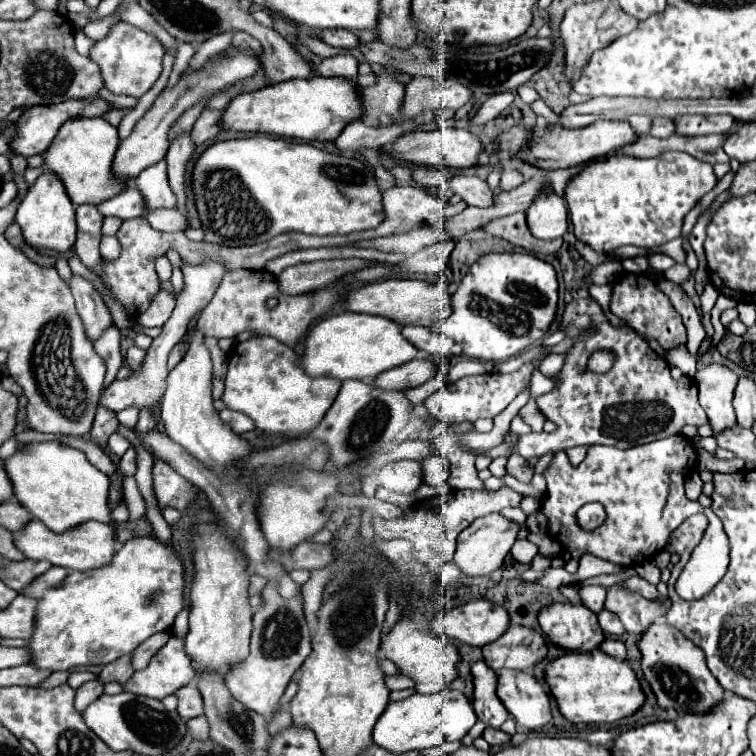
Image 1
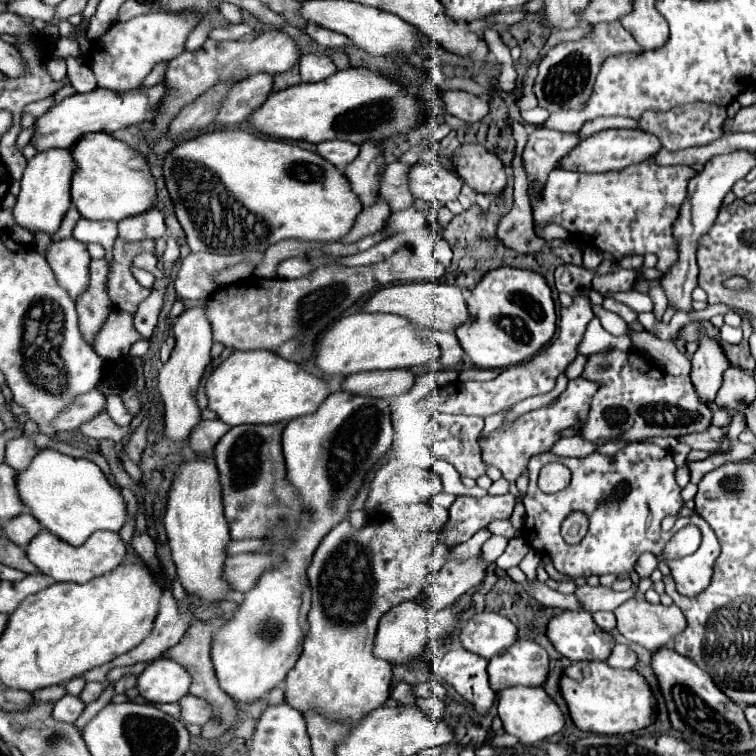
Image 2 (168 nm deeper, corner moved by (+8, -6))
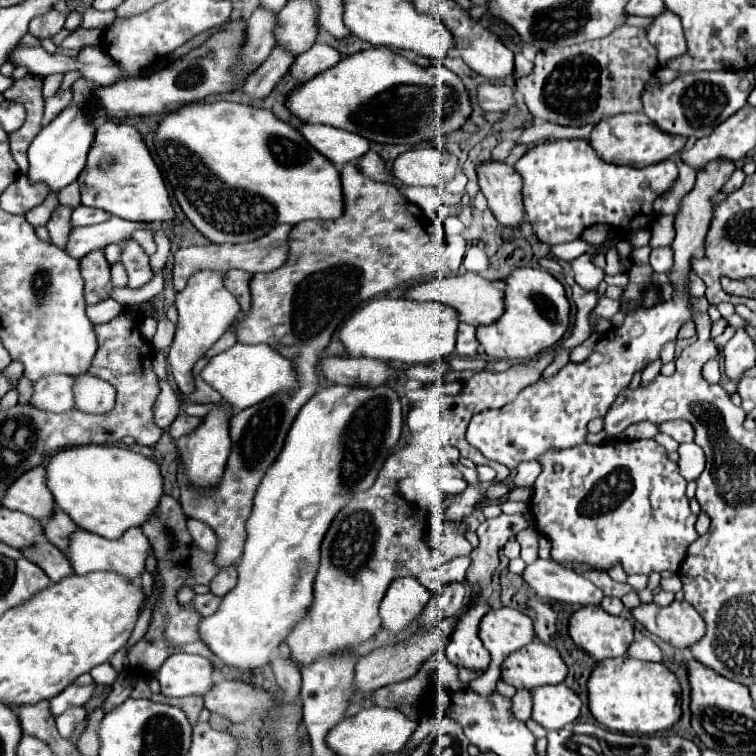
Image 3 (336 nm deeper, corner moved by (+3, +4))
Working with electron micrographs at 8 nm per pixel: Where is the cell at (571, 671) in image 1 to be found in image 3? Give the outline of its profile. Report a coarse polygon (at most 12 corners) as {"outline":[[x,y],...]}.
{"outline":[[601,660],[589,712],[609,730],[655,734],[681,716],[657,662]]}

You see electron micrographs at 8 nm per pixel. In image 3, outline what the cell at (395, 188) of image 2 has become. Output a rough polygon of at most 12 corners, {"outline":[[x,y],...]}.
{"outline":[[369,150],[357,166],[371,180],[391,182],[385,160]]}

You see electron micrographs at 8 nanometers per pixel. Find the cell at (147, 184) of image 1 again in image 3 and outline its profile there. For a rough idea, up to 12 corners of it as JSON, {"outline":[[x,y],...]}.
{"outline":[[111,218],[73,228],[69,254],[81,260],[107,244],[131,238],[135,230],[157,230],[151,222]]}

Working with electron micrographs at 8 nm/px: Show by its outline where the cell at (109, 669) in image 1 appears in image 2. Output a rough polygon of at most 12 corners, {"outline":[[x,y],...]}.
{"outline":[[88,682],[80,692],[86,704],[102,694],[104,684]]}

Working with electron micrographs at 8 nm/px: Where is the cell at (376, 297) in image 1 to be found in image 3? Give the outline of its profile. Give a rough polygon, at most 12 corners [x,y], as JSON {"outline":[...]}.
{"outline":[[475,272],[415,284],[403,298],[443,302],[473,326],[501,316],[503,292]]}

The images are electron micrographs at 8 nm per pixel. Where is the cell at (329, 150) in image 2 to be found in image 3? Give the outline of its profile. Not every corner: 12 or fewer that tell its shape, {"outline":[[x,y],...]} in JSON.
{"outline":[[325,124],[299,132],[335,166],[357,160],[369,140]]}

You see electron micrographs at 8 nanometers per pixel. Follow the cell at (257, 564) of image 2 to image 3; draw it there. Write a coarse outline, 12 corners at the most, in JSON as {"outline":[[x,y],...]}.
{"outline":[[227,566],[211,580],[215,596],[237,584],[237,566]]}

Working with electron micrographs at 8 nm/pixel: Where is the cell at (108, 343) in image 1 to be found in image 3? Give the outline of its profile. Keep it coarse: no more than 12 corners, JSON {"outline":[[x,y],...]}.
{"outline":[[103,250],[79,260],[87,304],[111,296],[111,266]]}

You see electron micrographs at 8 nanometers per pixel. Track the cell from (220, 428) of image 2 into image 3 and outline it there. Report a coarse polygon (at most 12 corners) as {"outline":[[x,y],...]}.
{"outline":[[179,414],[169,426],[169,434],[177,440],[191,434],[203,418]]}

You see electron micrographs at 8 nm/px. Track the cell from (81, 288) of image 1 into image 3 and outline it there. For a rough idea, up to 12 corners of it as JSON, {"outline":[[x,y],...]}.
{"outline":[[59,206],[47,230],[51,244],[65,248],[69,242],[71,208]]}

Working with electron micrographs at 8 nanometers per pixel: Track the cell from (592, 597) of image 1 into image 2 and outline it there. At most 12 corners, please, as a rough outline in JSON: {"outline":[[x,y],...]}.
{"outline":[[528,582],[524,590],[544,606],[582,610],[576,596],[560,594],[542,582]]}

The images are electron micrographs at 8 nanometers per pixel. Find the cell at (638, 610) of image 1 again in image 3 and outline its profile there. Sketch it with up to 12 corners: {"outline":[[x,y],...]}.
{"outline":[[685,600],[631,610],[651,634],[687,648],[705,634],[705,622]]}

